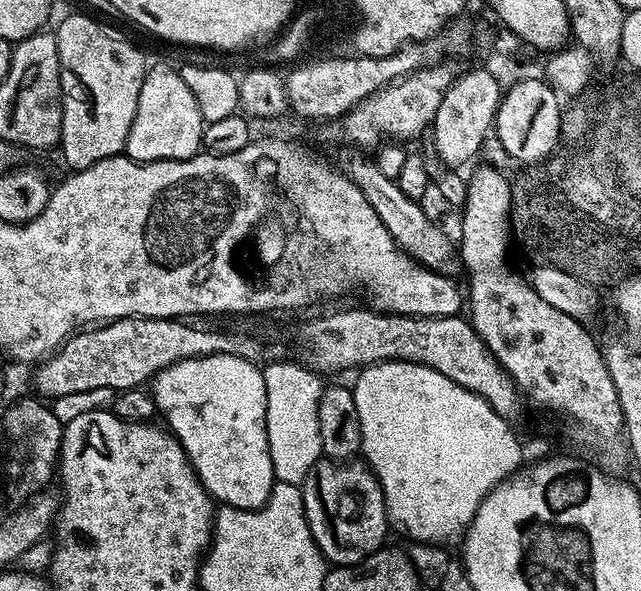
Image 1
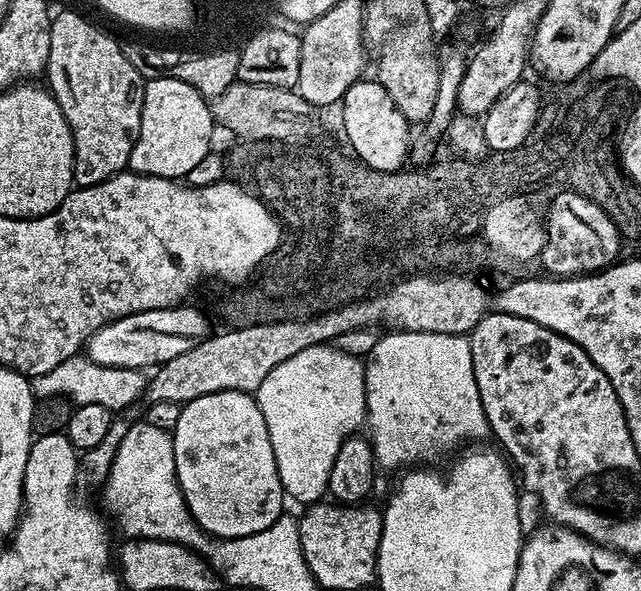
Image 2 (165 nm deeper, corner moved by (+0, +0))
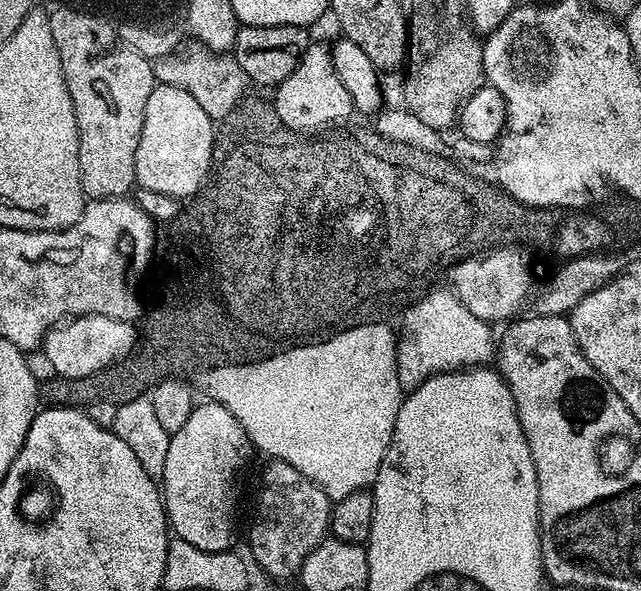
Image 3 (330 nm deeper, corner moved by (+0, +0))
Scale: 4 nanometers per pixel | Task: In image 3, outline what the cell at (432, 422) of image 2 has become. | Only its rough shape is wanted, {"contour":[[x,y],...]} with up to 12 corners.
{"contour":[[447,287],[404,309],[398,378],[494,356],[493,329]]}

